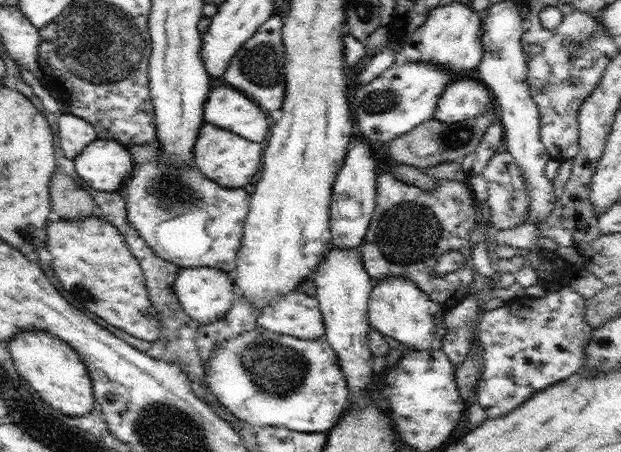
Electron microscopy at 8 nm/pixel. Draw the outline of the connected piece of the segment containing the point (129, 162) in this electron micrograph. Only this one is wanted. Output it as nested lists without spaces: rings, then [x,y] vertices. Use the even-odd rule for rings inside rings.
[[[96,139],[73,160],[76,172],[93,189],[118,192],[134,171],[132,155],[116,139]]]

